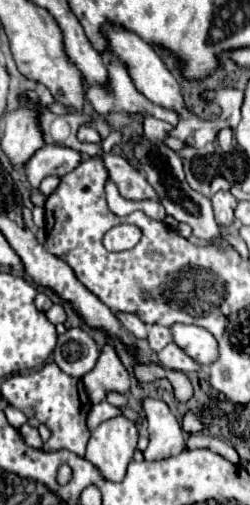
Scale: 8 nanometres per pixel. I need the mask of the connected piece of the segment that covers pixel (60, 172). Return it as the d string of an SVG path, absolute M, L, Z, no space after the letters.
M45 144L37 154L25 164L25 174L31 186L39 189L45 176L65 176L75 170L81 162L81 154L77 150L69 150L65 146Z

